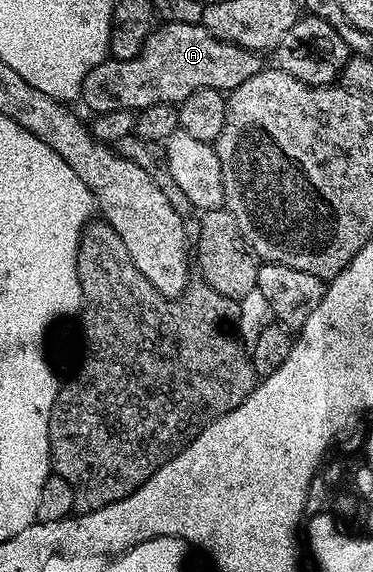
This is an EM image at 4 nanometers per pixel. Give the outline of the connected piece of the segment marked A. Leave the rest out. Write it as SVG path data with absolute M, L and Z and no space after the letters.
M165 22L153 29L136 58L120 62L114 57L109 57L105 62L94 67L82 84L79 101L85 102L92 109L93 115L98 115L115 110L139 112L151 106L179 104L183 98L190 96L190 92L198 92L198 88L231 92L234 88L238 88L238 84L250 80L250 76L254 76L262 69L260 58L261 55L255 50L247 50L218 40L202 25Z

